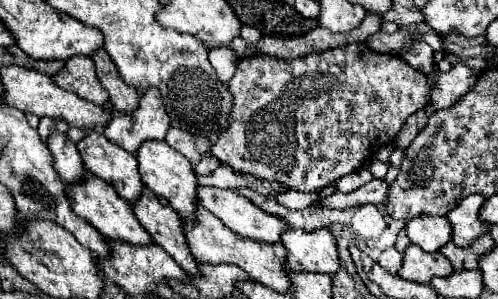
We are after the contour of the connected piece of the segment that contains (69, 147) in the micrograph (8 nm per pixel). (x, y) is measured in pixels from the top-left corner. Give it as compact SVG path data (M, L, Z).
M52 132L52 136L48 136L46 142L50 154L52 154L52 162L54 162L54 170L60 174L60 178L66 182L80 182L86 176L86 170L82 166L82 158L76 150L76 144L60 132Z

